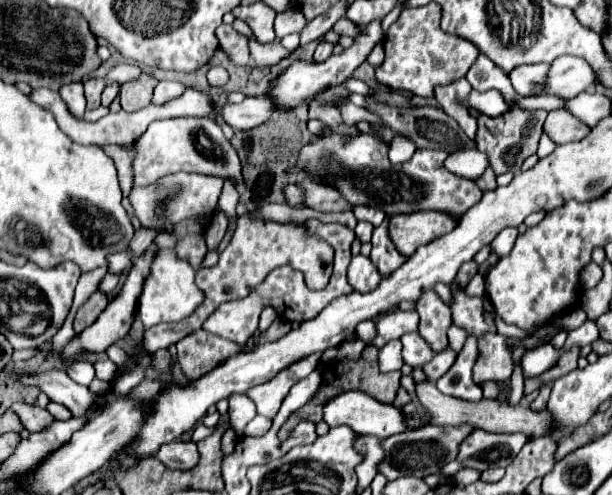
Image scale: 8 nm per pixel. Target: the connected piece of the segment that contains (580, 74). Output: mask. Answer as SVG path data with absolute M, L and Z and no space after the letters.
M562 55L550 65L550 71L546 73L542 89L530 97L552 95L558 99L572 99L580 91L590 89L592 83L594 83L592 69L588 67L588 63L584 63L584 59Z

